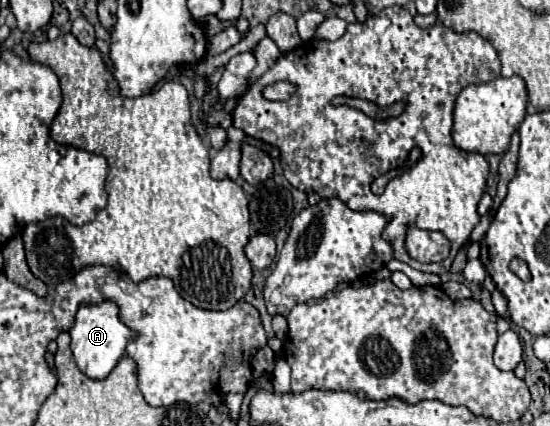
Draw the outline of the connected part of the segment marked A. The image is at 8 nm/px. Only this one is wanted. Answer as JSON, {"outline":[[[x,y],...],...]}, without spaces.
{"outline":[[[101,301],[93,305],[83,303],[77,309],[75,323],[69,329],[69,335],[71,335],[71,351],[77,367],[91,379],[105,379],[119,363],[119,359],[125,355],[127,341],[131,339],[131,329],[125,323],[121,323],[119,309],[113,301]]]}

